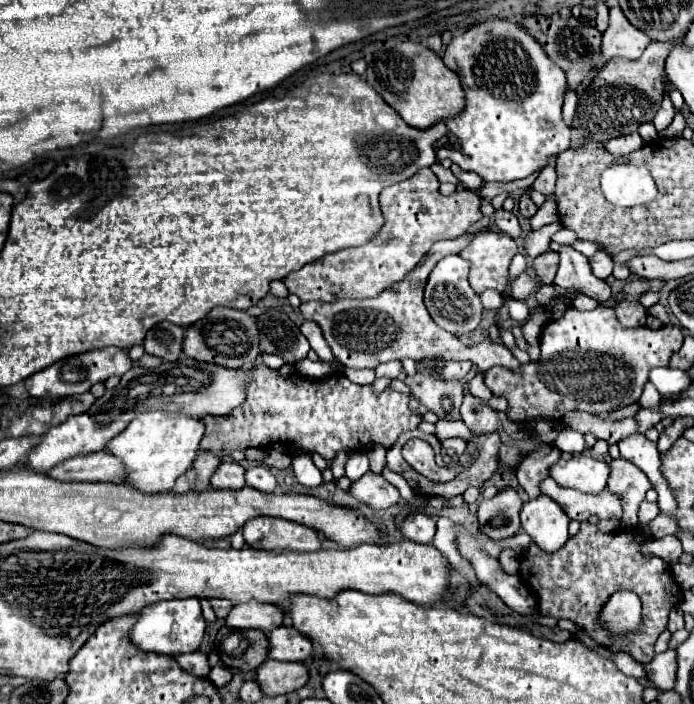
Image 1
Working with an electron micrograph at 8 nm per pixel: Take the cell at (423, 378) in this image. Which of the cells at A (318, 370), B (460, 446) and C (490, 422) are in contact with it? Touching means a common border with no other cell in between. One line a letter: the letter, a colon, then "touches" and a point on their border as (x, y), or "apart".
A: apart
B: apart
C: touches (461, 404)

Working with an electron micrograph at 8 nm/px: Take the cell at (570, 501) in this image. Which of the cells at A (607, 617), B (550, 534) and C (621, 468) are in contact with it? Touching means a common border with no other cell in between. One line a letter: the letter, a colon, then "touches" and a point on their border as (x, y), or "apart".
A: apart
B: touches (558, 503)
C: touches (620, 500)

